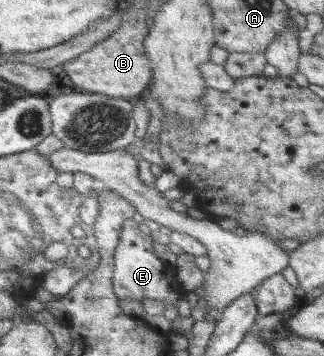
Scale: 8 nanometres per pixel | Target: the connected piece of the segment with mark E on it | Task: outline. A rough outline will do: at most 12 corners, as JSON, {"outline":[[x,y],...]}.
{"outline":[[141,219],[126,222],[117,247],[120,299],[177,307],[178,267],[155,252]]}

